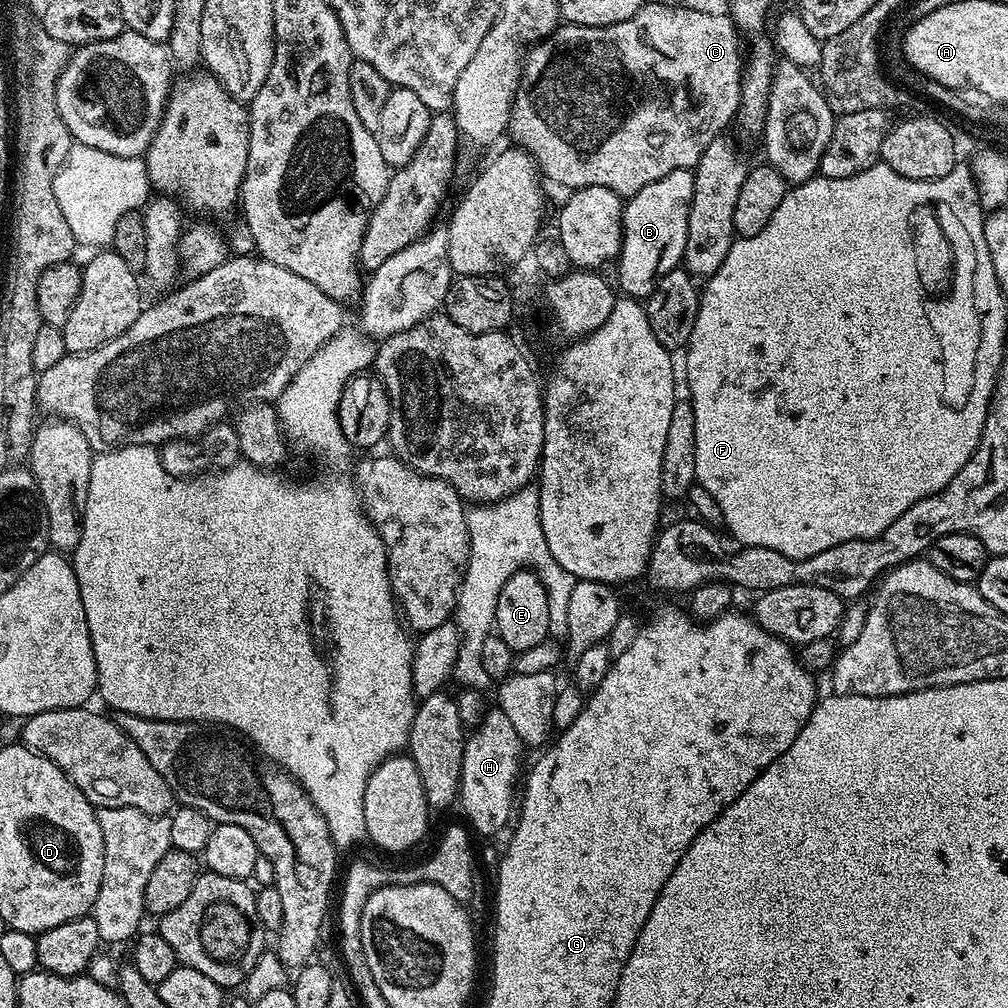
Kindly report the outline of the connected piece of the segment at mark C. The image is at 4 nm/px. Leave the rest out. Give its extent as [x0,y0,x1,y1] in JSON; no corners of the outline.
[508,2,742,198]

